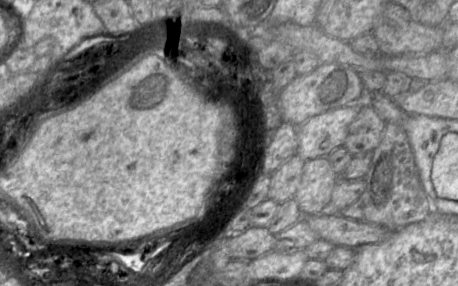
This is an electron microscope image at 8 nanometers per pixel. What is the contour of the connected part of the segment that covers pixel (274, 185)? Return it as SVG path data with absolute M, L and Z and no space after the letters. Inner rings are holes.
M297 153L286 160L271 175L267 198L281 204L293 198L301 181L305 164Z

